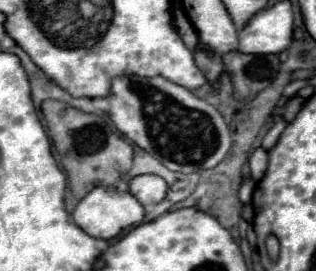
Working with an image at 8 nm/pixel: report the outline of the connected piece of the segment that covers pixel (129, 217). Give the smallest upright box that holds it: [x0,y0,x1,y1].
[72,187,144,239]

